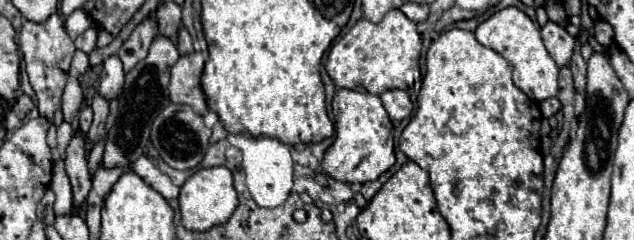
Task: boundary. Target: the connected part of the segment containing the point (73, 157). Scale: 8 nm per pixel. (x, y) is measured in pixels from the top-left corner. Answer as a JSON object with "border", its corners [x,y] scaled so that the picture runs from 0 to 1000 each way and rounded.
{"border":[[[120,558],[107,600],[107,650],[104,650],[104,725],[114,767],[117,808],[117,867],[126,867],[145,783],[145,742],[136,700],[136,633],[132,633],[132,575],[129,558]]]}

